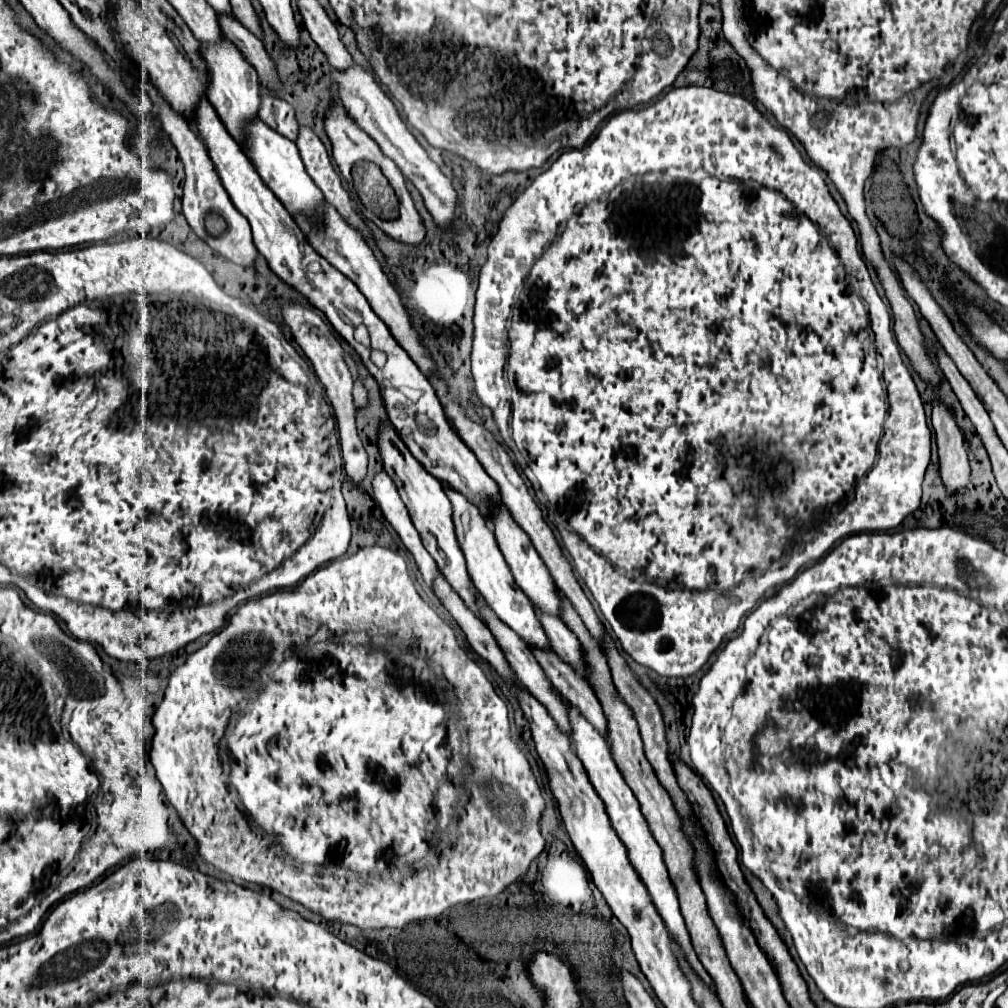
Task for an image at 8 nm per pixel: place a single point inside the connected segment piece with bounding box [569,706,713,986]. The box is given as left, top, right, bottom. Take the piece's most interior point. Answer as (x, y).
(620, 802)

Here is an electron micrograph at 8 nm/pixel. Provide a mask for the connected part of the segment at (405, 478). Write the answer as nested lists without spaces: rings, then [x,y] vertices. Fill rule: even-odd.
[[[381,426],[379,432],[379,452],[383,458],[383,468],[385,472],[391,474],[391,478],[397,482],[399,488],[399,496],[405,502],[413,524],[417,528],[417,532],[421,534],[423,546],[427,548],[427,552],[433,556],[433,560],[437,562],[439,572],[445,576],[445,580],[453,586],[453,590],[459,594],[459,598],[465,602],[465,606],[481,620],[485,622],[485,618],[481,616],[481,608],[479,608],[479,600],[473,594],[473,588],[469,584],[469,572],[467,572],[467,564],[465,564],[465,556],[461,552],[461,546],[457,542],[457,534],[455,534],[455,524],[453,524],[453,508],[451,502],[441,486],[441,482],[437,482],[437,478],[433,478],[431,474],[425,474],[425,470],[421,470],[421,464],[413,458],[413,454],[409,454],[409,450],[405,450],[405,444],[397,438],[397,432],[391,426]]]

